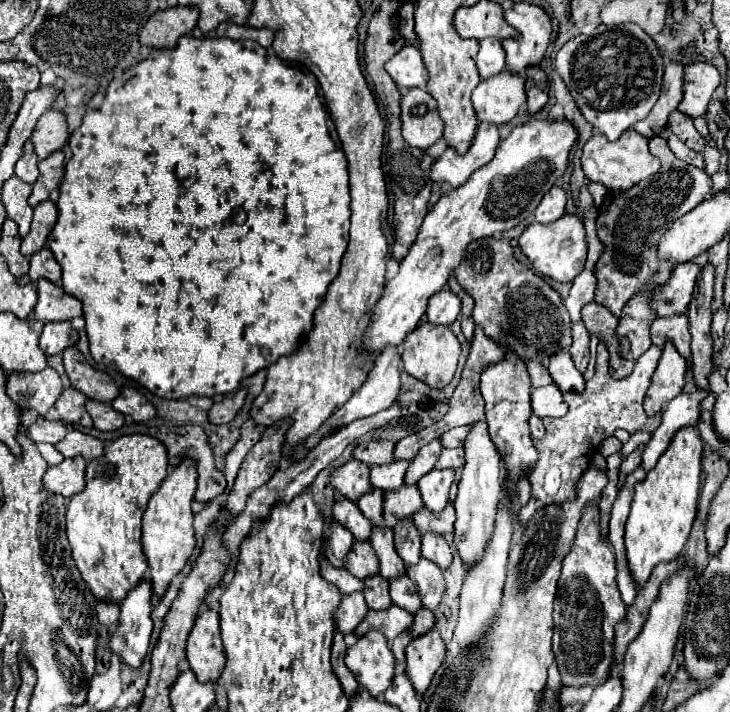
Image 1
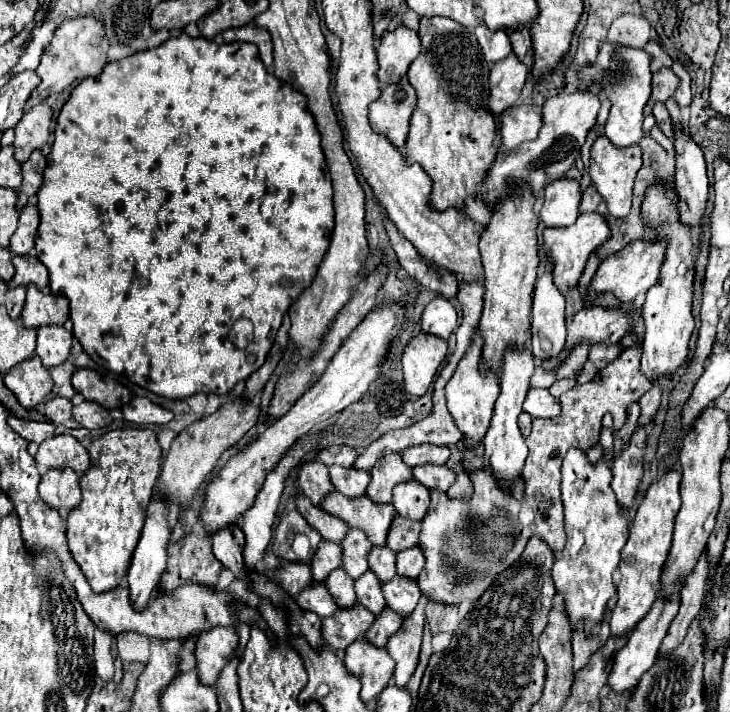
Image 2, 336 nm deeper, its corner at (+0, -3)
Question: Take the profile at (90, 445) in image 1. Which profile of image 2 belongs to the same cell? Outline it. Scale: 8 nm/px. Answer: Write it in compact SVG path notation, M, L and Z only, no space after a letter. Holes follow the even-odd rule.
M57 435L39 445L35 461L53 467L71 467L75 473L83 475L91 467L87 449L73 435Z

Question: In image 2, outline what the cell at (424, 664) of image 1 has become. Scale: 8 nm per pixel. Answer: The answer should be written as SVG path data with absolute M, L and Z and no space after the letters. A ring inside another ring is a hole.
M421 595L415 613L403 621L403 627L399 629L399 633L395 633L387 643L387 651L395 661L395 683L399 687L407 685L407 681L411 679L419 663L427 603L429 603L429 597Z

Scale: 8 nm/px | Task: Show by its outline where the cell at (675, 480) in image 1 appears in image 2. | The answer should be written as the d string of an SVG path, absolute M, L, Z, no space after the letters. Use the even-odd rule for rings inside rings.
M671 469L663 473L651 487L647 489L637 515L633 519L633 525L629 529L629 541L625 543L621 551L621 581L617 585L617 603L611 611L611 635L623 635L631 631L643 617L649 613L651 605L657 599L659 591L659 575L663 569L663 563L667 559L669 547L671 547L671 535L673 535L673 519L681 507L679 497L679 481L681 471Z

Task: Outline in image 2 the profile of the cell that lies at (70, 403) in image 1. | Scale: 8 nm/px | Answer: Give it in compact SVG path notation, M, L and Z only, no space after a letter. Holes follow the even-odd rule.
M55 397L45 403L45 415L49 421L55 425L65 425L65 427L79 427L79 423L73 419L73 403L63 397Z

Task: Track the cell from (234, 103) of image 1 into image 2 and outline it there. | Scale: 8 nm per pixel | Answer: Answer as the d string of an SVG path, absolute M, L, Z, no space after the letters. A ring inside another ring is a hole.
M185 33L177 35L177 37L171 37L167 39L165 43L161 43L159 47L155 49L147 49L147 51L141 51L141 53L135 53L135 55L129 55L121 61L115 61L115 63L107 63L103 73L99 77L89 77L85 79L83 83L79 83L75 87L75 91L71 93L69 101L63 105L59 117L57 117L57 129L55 129L55 143L51 147L51 153L47 155L47 169L45 169L45 179L43 179L43 185L37 193L37 209L41 213L41 225L37 229L37 239L35 239L35 249L37 249L37 257L39 261L49 269L49 285L51 285L51 291L55 295L65 295L69 299L69 309L71 309L71 321L73 321L73 335L79 339L79 343L83 345L83 351L97 363L97 365L103 365L105 369L117 373L117 375L123 375L127 377L129 381L137 383L139 387L145 387L161 397L167 397L167 399L189 399L191 395L195 393L217 393L217 395L225 395L229 393L239 381L245 381L251 373L255 373L267 359L269 355L269 349L275 341L275 335L281 327L281 321L285 317L285 313L289 311L289 307L295 303L295 299L313 283L315 275L317 275L317 269L319 269L319 263L323 261L327 249L329 249L329 241L331 241L331 233L333 233L333 227L335 227L335 213L333 213L333 185L331 185L331 177L329 177L329 171L325 165L325 157L323 157L323 151L321 151L321 137L319 137L319 131L317 131L317 125L311 117L311 111L307 109L307 97L299 91L293 89L293 85L289 83L283 83L281 79L277 79L275 75L267 73L263 61L259 61L259 51L255 49L255 45L251 43L223 43L223 45L217 45L215 41L209 41L209 39L203 39L203 37L189 37ZM241 317L247 317L253 325L255 325L255 339L253 343L247 347L247 349L237 349L231 341L229 341L229 329L231 325L241 319ZM247 353L253 353L257 355L257 363L255 365L249 365L245 363L245 357Z

